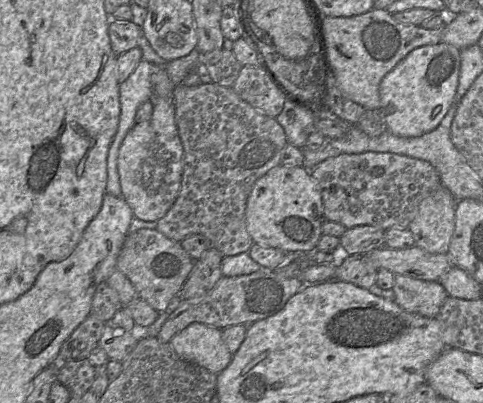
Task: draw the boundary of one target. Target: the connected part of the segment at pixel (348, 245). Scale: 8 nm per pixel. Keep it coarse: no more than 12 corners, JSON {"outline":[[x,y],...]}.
{"outline":[[355,226],[342,234],[347,254],[386,247],[386,230]]}

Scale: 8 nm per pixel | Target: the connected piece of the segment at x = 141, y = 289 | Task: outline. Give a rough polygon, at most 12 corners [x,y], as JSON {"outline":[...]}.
{"outline":[[156,229],[128,234],[117,268],[171,310],[195,260]]}

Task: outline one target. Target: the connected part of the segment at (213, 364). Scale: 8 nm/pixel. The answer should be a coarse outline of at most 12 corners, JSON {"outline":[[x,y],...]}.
{"outline":[[193,322],[170,344],[182,359],[219,374],[233,354],[222,330]]}

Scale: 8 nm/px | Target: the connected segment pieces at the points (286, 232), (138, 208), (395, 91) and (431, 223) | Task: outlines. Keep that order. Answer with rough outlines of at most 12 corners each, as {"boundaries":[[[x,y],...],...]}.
{"boundaries":[[[279,164],[246,204],[253,243],[317,247],[325,221],[310,171]],[[152,96],[118,155],[134,217],[158,221],[178,197],[184,149],[173,97]],[[461,49],[409,52],[376,109],[396,136],[434,130],[456,101]],[[443,185],[408,226],[416,246],[448,253],[457,202]]]}

